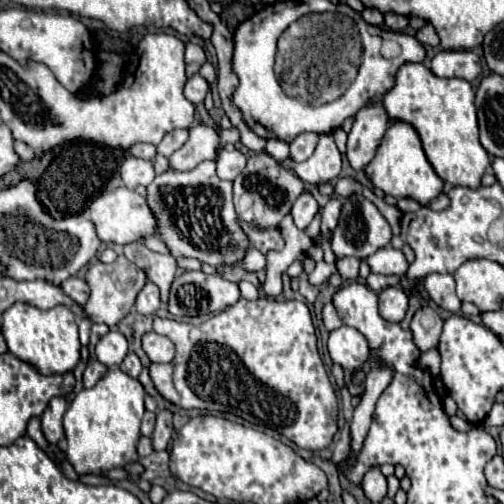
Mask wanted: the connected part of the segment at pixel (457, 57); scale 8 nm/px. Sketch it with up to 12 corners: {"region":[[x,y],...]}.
{"region":[[439,51],[431,59],[437,77],[473,81],[481,63],[473,51]]}

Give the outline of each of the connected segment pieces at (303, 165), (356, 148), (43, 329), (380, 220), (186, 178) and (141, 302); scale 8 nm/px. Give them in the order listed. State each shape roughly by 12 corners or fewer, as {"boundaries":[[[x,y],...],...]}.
{"boundaries":[[[331,133],[315,153],[297,163],[281,161],[305,183],[321,185],[341,172],[342,154]],[[379,97],[355,113],[347,159],[369,165],[389,123]],[[17,301],[3,313],[9,353],[45,375],[79,361],[75,315]],[[363,195],[343,199],[331,237],[337,259],[391,243],[387,219]],[[215,159],[147,187],[159,239],[215,267],[245,257]],[[147,281],[135,309],[153,315],[161,307],[159,289]]]}

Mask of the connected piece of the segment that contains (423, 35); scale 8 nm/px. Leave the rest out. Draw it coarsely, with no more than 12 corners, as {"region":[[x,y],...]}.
{"region":[[427,23],[417,31],[417,41],[437,47],[439,35]]}

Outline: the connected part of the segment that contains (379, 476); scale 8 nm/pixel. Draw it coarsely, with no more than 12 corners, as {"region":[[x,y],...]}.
{"region":[[373,467],[361,483],[371,501],[381,501],[387,493],[387,479]]}

